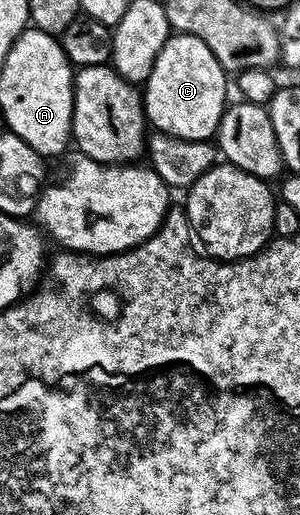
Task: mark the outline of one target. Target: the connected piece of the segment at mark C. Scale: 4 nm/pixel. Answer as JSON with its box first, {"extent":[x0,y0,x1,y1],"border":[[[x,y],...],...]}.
{"extent":[143,33,227,141],"border":[[[174,33],[163,44],[149,78],[143,84],[148,125],[154,131],[183,140],[210,141],[221,126],[221,117],[227,109],[225,78],[227,71],[203,40],[190,34]]]}

